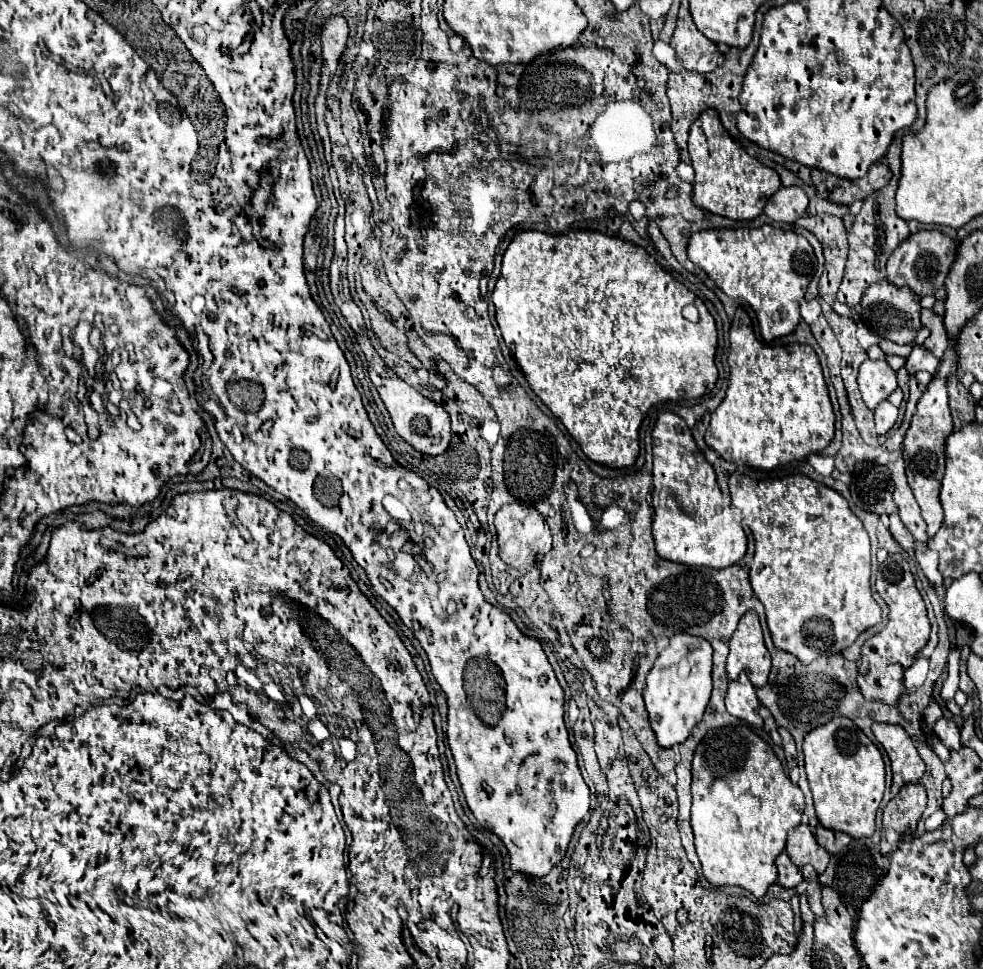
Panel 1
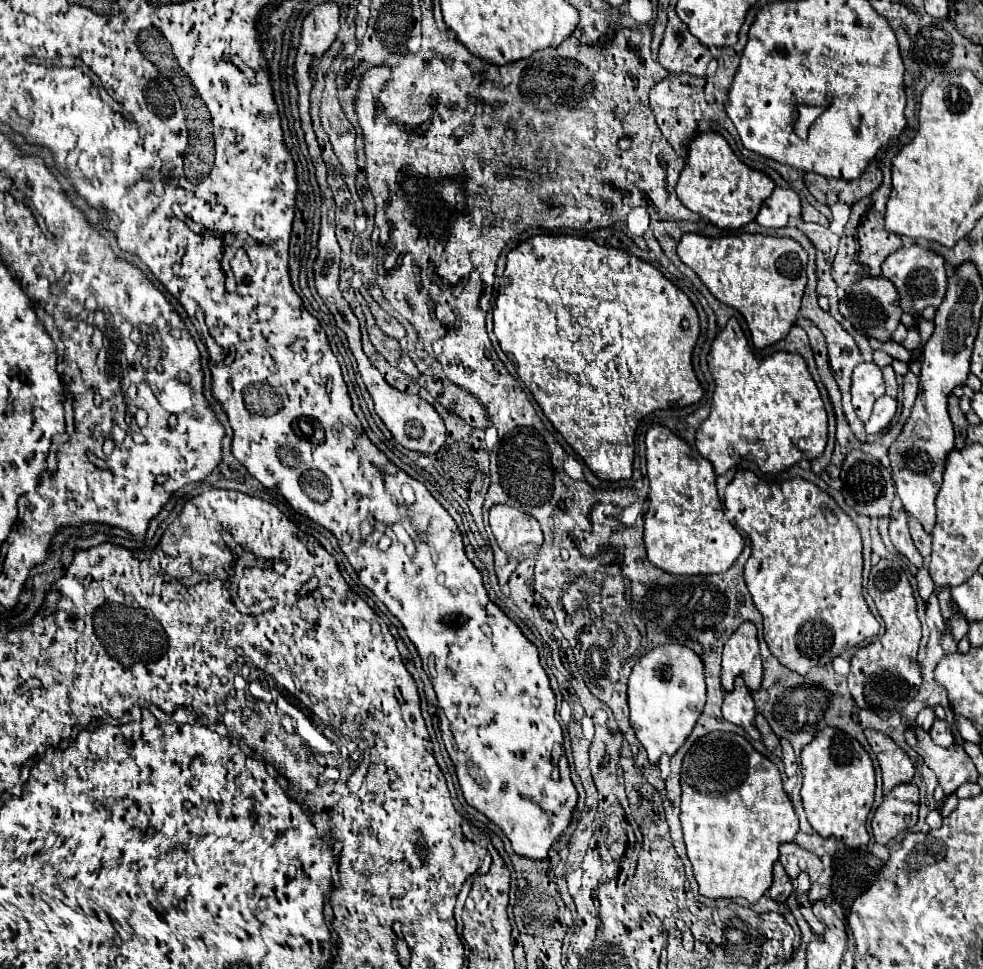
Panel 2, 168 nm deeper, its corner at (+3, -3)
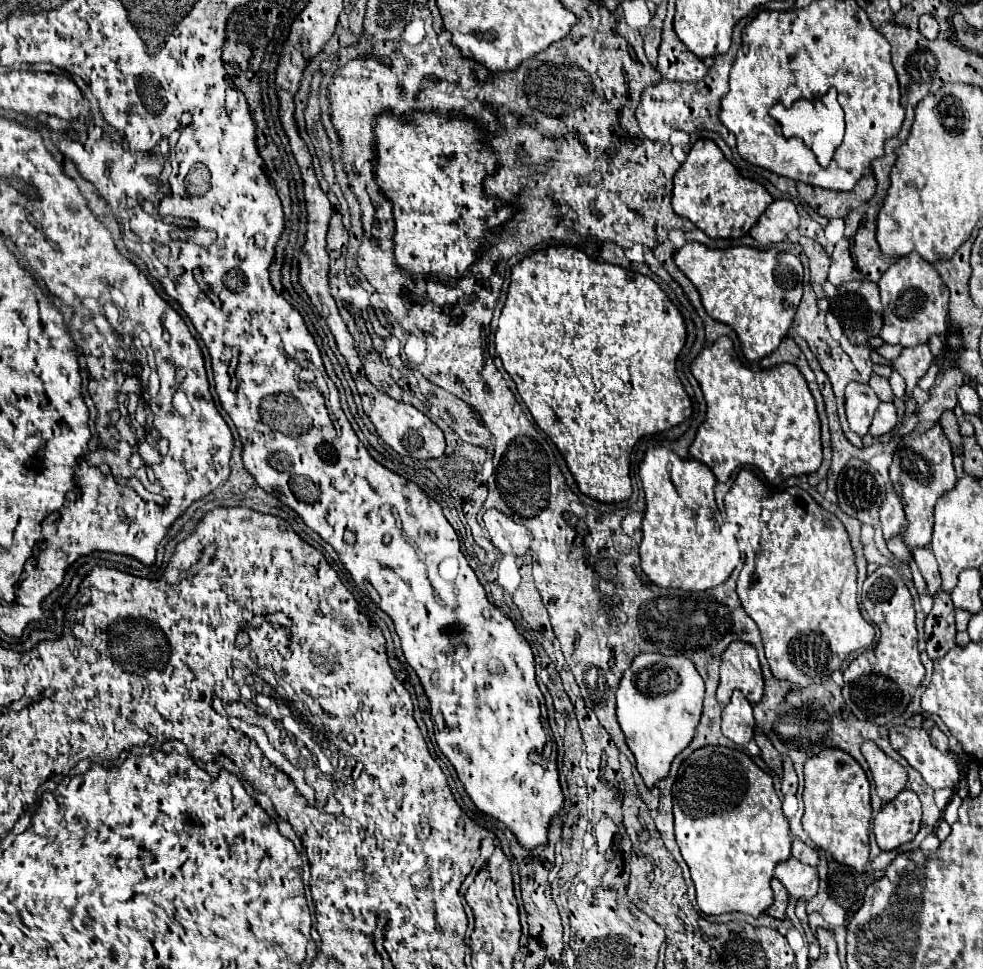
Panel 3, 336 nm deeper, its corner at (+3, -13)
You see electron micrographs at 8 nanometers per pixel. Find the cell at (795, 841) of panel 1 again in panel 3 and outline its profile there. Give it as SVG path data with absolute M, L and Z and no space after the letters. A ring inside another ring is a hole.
M793 856L777 864L775 876L781 880L781 884L789 890L789 896L793 898L809 900L817 894L817 886L819 886L817 870L795 860Z

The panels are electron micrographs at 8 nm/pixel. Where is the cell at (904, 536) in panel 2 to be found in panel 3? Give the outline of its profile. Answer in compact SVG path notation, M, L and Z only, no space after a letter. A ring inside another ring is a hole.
M893 490L887 492L887 498L879 510L879 516L881 516L881 528L883 528L885 540L889 540L893 536L903 538L903 534L907 530L907 516L903 512L899 498L893 494Z

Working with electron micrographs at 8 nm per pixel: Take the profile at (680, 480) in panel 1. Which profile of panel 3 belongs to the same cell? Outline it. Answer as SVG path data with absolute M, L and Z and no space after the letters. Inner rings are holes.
M665 446L647 448L643 462L639 466L639 478L645 490L645 516L643 516L643 538L639 544L641 568L647 578L661 588L679 588L679 590L709 590L727 580L727 576L735 570L741 550L733 540L721 536L721 514L715 504L715 476L703 462L693 458L681 458L673 450Z

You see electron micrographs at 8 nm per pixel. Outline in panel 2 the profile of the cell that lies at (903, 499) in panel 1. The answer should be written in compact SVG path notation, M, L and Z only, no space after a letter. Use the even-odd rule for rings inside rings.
M909 516L909 530L911 530L911 538L913 538L913 544L917 546L919 554L925 558L925 562L929 562L929 558L931 558L931 536L923 530L923 526L913 516Z

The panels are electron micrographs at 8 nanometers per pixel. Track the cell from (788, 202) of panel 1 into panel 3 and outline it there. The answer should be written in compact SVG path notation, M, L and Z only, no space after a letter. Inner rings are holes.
M775 200L751 228L751 236L761 244L773 244L787 238L799 226L799 214L791 200Z

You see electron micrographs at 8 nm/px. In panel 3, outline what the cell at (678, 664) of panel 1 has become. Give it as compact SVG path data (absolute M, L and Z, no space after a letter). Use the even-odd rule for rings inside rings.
M639 654L623 674L617 690L617 720L649 788L669 774L673 758L691 744L703 712L703 694L703 678L685 656Z

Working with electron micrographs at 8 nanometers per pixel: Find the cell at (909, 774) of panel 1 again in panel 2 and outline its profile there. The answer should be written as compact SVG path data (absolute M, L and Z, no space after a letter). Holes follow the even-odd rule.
M865 730L865 738L881 766L885 794L903 782L911 782L915 768L913 768L909 756L889 736L875 732L875 730Z

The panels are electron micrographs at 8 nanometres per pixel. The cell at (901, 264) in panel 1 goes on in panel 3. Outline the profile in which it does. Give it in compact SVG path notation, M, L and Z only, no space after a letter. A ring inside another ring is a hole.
M909 254L899 258L879 280L883 298L883 330L881 338L889 344L917 346L929 340L931 334L945 334L949 322L949 290L943 284L939 272L919 258L919 254Z

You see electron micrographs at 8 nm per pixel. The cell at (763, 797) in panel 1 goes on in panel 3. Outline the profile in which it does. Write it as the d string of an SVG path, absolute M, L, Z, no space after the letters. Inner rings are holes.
M705 746L683 760L677 780L671 788L675 836L683 860L691 870L691 880L697 890L697 904L705 914L745 912L757 918L773 902L771 878L777 862L791 856L789 822L783 816L781 800L773 788L773 778L763 772L745 752L725 746Z

